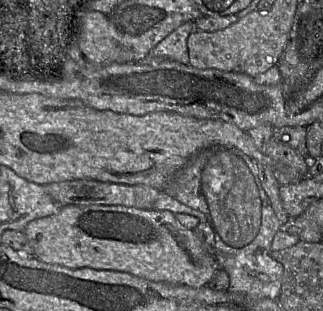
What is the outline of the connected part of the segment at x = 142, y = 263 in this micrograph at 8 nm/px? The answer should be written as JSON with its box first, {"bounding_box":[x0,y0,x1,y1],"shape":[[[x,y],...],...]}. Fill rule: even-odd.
{"bounding_box":[24,205,219,288],"shape":[[[67,205],[54,215],[32,220],[24,232],[32,247],[33,257],[48,264],[71,269],[92,268],[126,272],[152,282],[184,285],[192,288],[206,286],[219,269],[215,251],[207,249],[194,231],[177,221],[170,211],[139,209],[121,205]]]}

